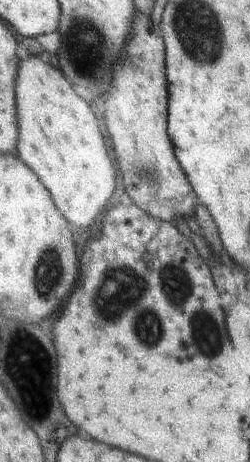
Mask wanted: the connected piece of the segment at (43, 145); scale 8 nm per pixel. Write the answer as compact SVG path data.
M29 56L19 66L19 150L17 154L31 166L31 170L39 170L39 178L45 182L47 190L55 194L55 202L59 202L59 210L67 214L67 222L85 230L91 226L97 216L101 216L107 208L107 200L115 190L115 170L113 162L107 154L103 134L99 132L99 124L95 114L87 106L83 98L79 98L73 86L65 80L65 76L53 68L51 64L43 62L37 56Z

